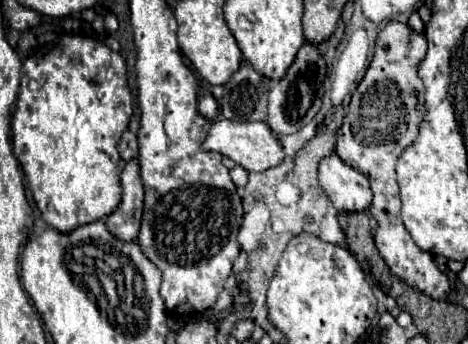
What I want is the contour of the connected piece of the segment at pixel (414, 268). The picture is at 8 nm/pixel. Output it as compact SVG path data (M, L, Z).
M388 22L376 40L374 58L368 66L366 76L352 94L352 102L344 116L344 124L338 130L336 154L354 170L368 176L374 200L370 214L378 222L376 248L384 262L402 282L430 298L444 300L450 292L448 276L436 266L430 252L422 252L400 218L400 192L396 184L396 162L400 154L414 142L418 128L424 120L424 84L418 78L418 64L426 56L426 36L414 32L404 22Z

